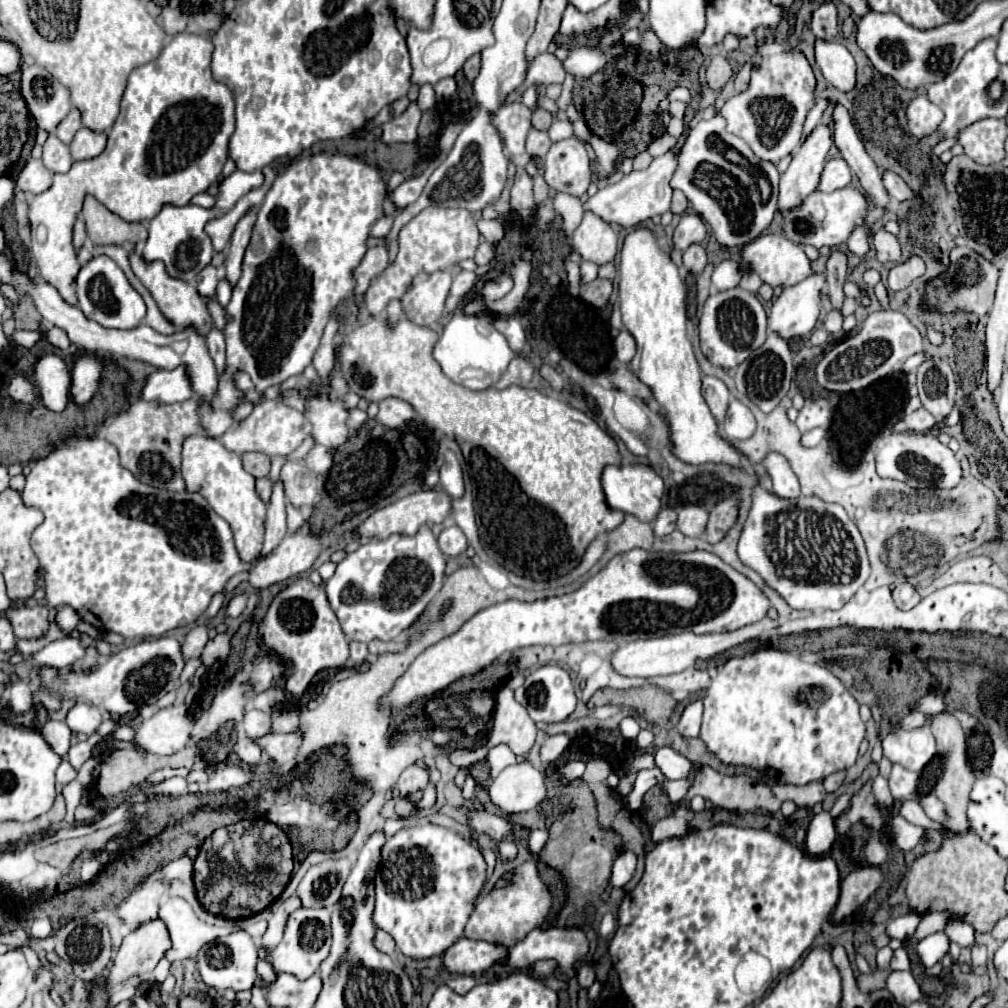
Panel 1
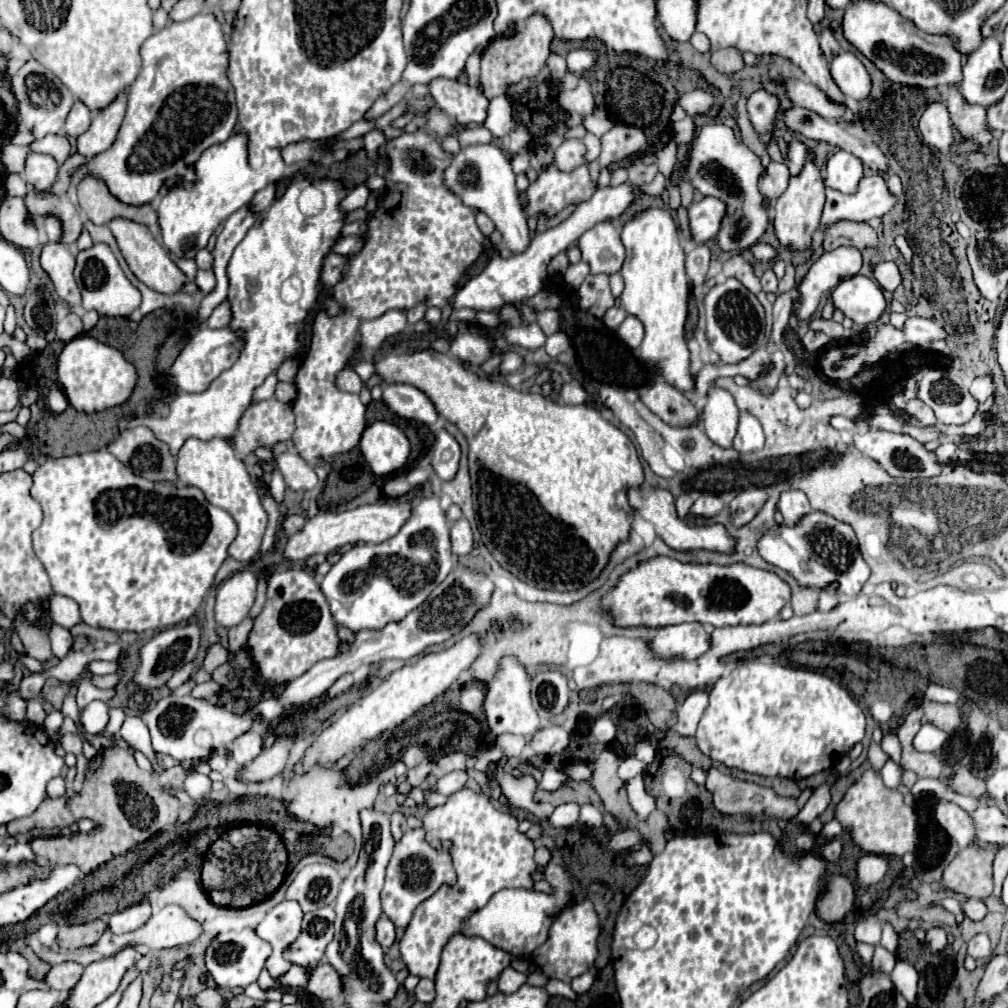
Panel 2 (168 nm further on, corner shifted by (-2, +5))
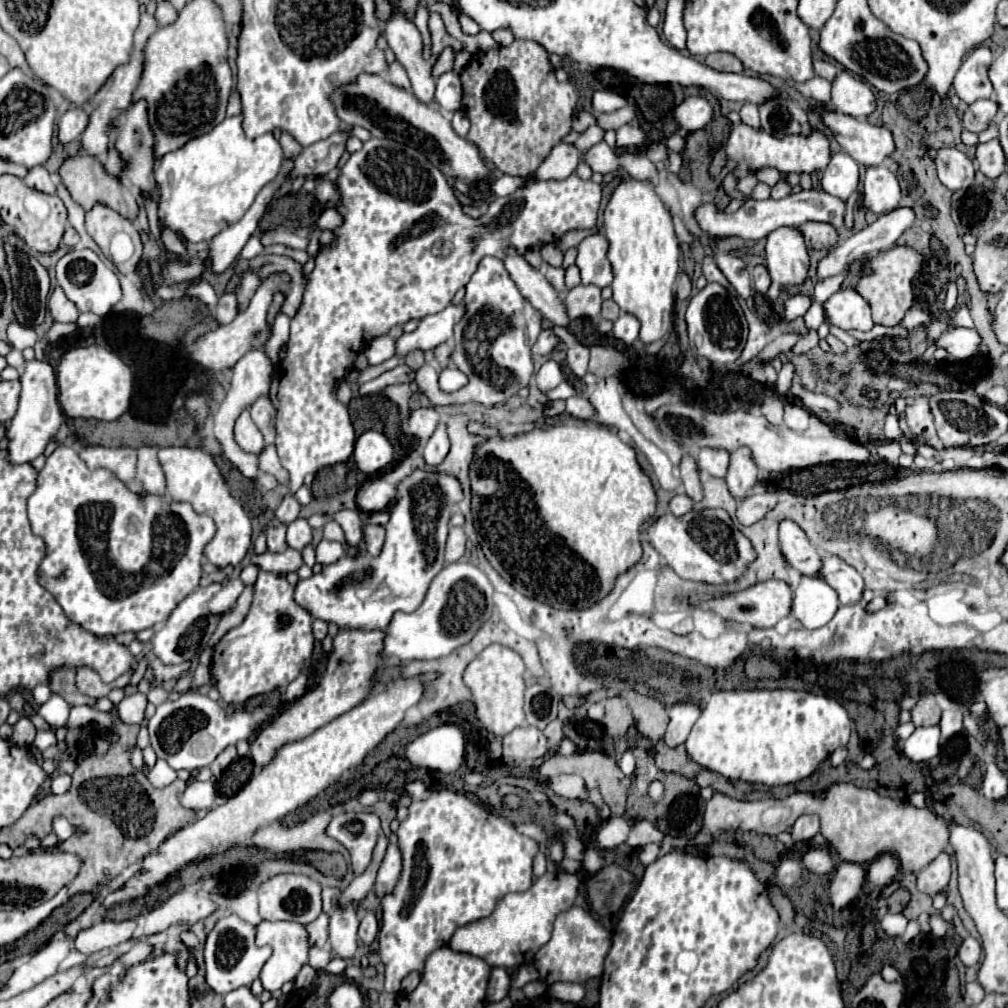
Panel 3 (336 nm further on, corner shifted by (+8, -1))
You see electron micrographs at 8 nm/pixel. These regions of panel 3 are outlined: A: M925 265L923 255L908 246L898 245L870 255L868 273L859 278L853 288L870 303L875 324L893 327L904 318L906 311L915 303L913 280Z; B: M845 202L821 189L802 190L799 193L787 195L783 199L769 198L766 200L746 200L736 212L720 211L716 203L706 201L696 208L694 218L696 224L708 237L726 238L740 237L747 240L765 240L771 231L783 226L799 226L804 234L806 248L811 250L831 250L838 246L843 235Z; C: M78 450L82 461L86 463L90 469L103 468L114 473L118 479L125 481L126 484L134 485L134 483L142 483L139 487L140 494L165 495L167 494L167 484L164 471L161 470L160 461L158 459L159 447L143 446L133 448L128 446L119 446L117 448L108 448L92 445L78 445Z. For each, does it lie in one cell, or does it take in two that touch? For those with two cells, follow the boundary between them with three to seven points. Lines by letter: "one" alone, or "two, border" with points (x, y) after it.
A: one
B: two, border (799, 226), (808, 221), (819, 221), (833, 224), (840, 229)
C: two, border (137, 448), (136, 465), (135, 482)

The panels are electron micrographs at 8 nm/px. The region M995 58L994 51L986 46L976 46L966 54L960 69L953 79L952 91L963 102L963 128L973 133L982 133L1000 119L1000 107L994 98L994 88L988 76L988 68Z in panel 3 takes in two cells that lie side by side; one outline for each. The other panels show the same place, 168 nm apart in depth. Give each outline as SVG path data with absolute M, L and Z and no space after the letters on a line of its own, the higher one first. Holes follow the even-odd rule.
M976 46L966 54L952 86L953 94L962 100L964 106L994 97L994 88L988 76L988 68L994 58L994 51L986 46Z
M995 98L981 99L963 107L963 128L973 133L982 133L1000 119L1000 107Z

